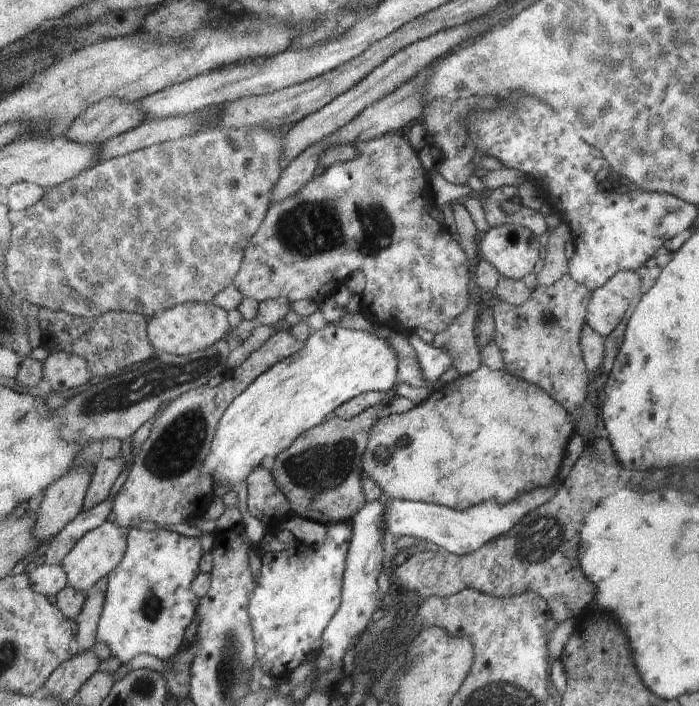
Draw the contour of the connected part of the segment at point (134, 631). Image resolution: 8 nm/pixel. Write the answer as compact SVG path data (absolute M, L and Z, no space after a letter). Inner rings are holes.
M136 527L130 529L123 561L109 575L108 593L97 635L98 640L108 644L111 654L122 663L128 662L137 654L151 654L166 661L178 652L184 640L184 632L192 622L198 606L191 583L198 572L200 556L200 540L196 538L188 538L168 530L138 530Z

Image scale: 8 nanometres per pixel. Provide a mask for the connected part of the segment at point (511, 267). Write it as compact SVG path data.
M504 224L490 227L482 236L479 246L480 258L485 259L499 275L522 279L538 262L540 242L527 227Z

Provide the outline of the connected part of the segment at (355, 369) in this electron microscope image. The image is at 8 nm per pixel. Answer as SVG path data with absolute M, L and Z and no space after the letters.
M328 323L322 330L312 331L303 349L272 366L272 370L264 373L264 378L256 378L256 386L252 386L252 390L244 390L244 394L240 394L240 398L228 406L228 414L224 414L220 430L215 431L211 453L202 471L211 473L216 483L224 483L230 490L237 490L241 480L247 479L252 470L260 467L264 458L275 458L281 451L288 449L302 433L334 415L344 402L373 391L388 395L392 393L398 384L398 363L398 356L391 344L371 331L350 329L336 323Z

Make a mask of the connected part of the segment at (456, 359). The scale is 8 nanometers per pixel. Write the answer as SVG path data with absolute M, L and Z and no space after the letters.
M474 281L469 290L471 297L467 299L467 309L444 330L444 333L437 333L432 344L449 355L459 375L474 373L474 370L482 366L475 336L477 307L483 297Z

